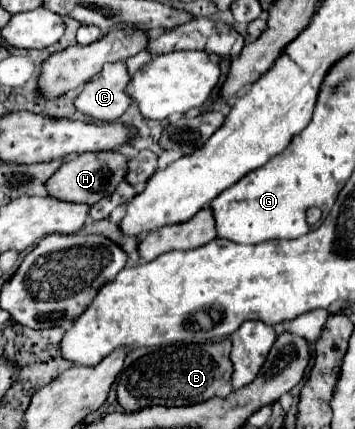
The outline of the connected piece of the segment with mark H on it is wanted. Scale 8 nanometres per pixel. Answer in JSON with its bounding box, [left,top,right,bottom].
[47,151,127,205]

